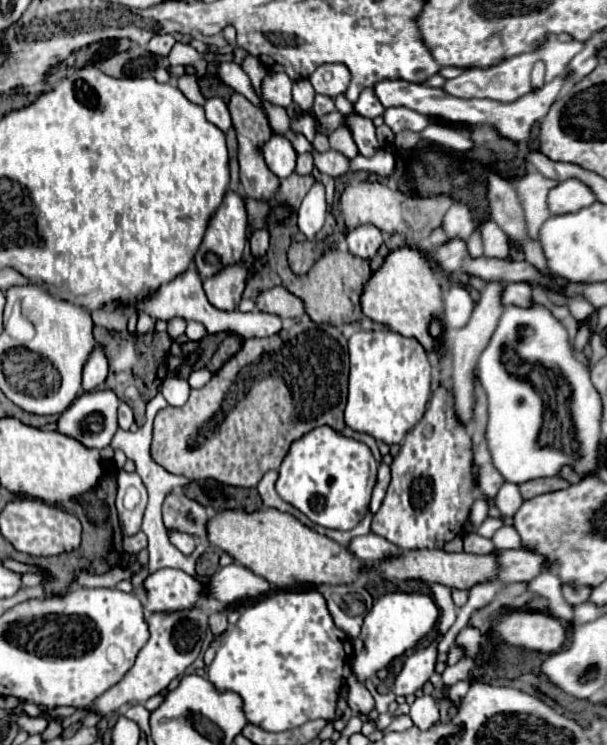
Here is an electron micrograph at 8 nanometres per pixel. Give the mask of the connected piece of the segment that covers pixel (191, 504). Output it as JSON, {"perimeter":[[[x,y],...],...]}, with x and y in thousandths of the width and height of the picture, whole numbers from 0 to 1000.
{"perimeter":[[[300,659],[280,662],[280,667],[273,667],[267,678],[267,694],[277,713],[297,713],[326,723],[339,723],[339,705],[346,694],[329,675],[310,670]]]}

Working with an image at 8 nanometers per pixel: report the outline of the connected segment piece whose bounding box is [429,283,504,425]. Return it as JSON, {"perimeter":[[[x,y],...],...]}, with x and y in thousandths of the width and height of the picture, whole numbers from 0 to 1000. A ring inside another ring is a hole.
{"perimeter":[[[804,380],[801,388],[791,396],[791,404],[784,407],[778,426],[771,431],[771,436],[755,439],[755,442],[735,442],[735,454],[740,472],[736,478],[720,483],[720,478],[707,477],[712,490],[712,511],[710,523],[715,525],[723,515],[730,515],[736,522],[745,525],[748,533],[748,552],[751,552],[751,562],[761,570],[774,570],[778,565],[778,546],[781,546],[781,517],[778,517],[778,506],[781,506],[781,495],[787,487],[787,479],[794,474],[794,468],[801,468],[817,436],[820,436],[820,426],[827,423],[827,407],[820,393],[827,393],[827,380]]]}

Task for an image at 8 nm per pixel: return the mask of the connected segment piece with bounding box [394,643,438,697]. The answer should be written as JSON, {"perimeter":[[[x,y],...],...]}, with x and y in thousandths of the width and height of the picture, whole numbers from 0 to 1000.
{"perimeter":[[[708,863],[705,868],[692,868],[679,879],[672,879],[659,906],[649,914],[649,930],[669,936],[669,933],[682,933],[689,925],[695,925],[695,919],[715,903],[718,885],[722,885],[718,863]]]}

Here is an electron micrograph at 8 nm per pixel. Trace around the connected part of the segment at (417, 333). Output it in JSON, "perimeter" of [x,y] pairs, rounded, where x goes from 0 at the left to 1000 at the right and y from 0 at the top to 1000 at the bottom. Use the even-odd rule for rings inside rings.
{"perimeter":[[[666,329],[636,345],[629,361],[623,361],[603,380],[596,393],[596,420],[616,434],[626,434],[659,450],[689,455],[705,474],[725,477],[725,458],[708,450],[705,439],[712,428],[728,428],[728,388],[705,348],[689,334]]]}

